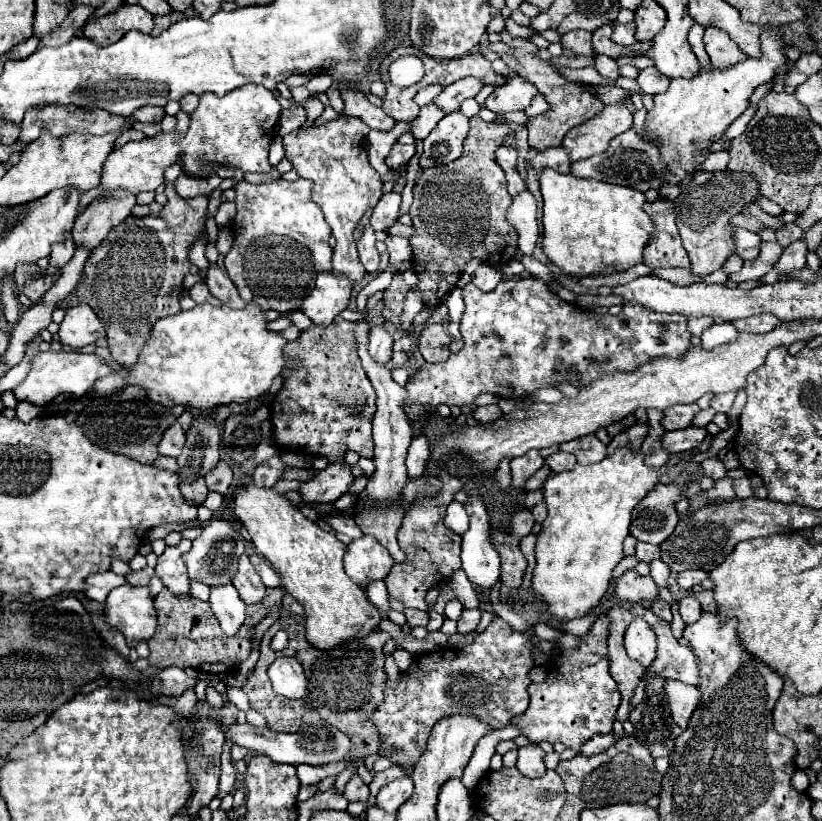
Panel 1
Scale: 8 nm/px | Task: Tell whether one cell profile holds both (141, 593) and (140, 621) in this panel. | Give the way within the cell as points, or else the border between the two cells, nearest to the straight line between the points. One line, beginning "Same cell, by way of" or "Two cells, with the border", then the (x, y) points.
Same cell, by way of (139, 607)

